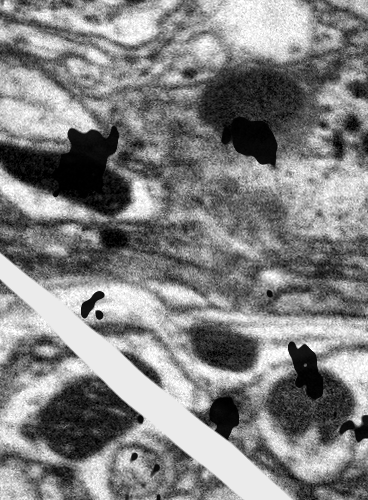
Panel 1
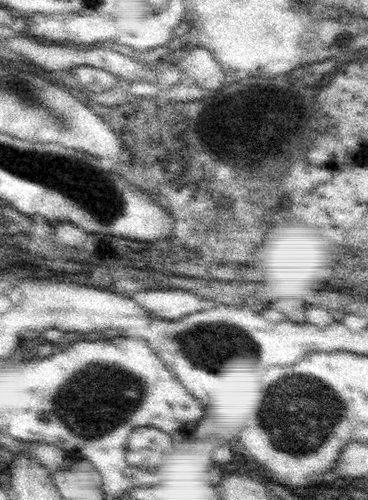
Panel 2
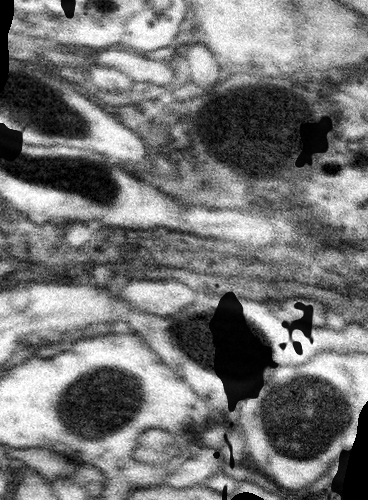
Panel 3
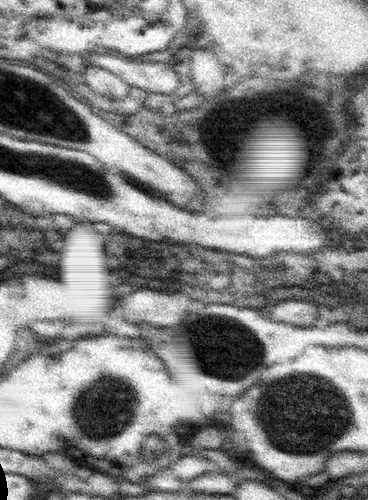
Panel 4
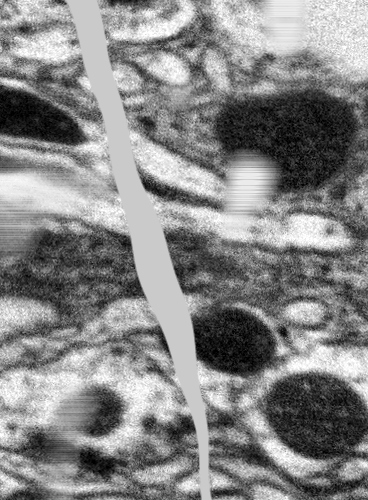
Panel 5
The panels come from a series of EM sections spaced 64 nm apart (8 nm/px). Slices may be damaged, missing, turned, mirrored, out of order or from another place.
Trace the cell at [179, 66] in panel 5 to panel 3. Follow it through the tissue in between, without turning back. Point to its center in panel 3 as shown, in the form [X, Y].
[160, 74]

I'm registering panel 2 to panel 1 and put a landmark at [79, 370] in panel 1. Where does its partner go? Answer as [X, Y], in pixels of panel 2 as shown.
[86, 353]

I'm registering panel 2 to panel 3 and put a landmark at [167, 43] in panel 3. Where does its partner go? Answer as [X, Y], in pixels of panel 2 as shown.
[162, 44]

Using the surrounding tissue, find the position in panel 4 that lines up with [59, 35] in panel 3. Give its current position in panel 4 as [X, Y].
[45, 34]

